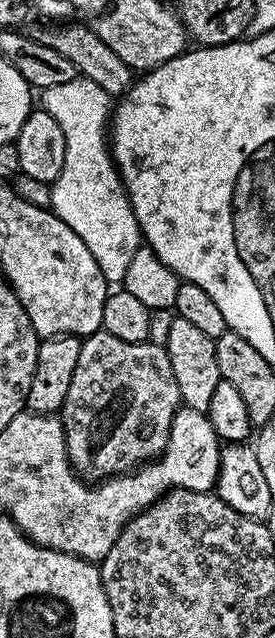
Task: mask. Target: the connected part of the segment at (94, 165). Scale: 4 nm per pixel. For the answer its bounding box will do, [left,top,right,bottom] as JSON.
[41,77,144,285]

